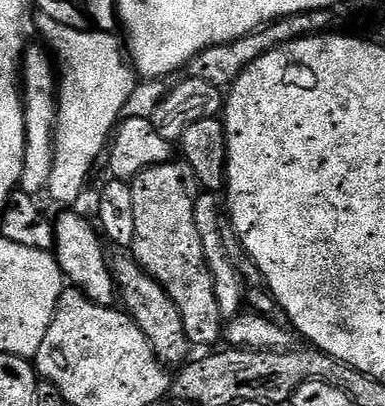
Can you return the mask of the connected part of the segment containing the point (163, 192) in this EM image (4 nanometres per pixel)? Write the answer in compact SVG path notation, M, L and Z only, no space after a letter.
M184 160L164 162L147 168L131 179L131 197L135 203L135 240L131 247L131 257L146 270L151 277L175 300L187 328L187 336L194 347L209 346L221 342L227 319L221 314L219 300L215 298L215 284L211 280L209 265L203 252L203 240L199 240L199 228L195 224L195 204L199 193L199 183L195 172Z

